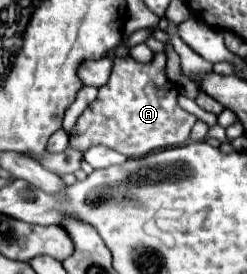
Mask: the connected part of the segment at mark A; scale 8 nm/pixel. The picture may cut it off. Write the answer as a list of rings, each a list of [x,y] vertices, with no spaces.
[[[157,52],[151,62],[141,64],[127,58],[115,58],[109,82],[99,88],[97,100],[79,116],[71,128],[69,146],[89,150],[91,146],[113,148],[127,158],[141,158],[159,148],[179,146],[189,138],[197,117],[177,104],[179,86],[165,76],[165,54]]]

